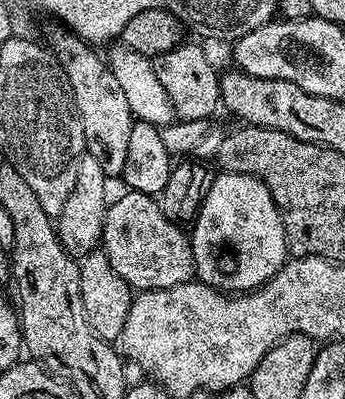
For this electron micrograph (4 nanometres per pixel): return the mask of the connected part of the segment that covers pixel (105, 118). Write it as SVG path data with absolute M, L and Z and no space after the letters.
M64 27L56 28L50 31L48 44L67 75L77 114L83 123L85 152L98 161L106 178L120 178L125 171L127 139L131 136L131 127L135 120L127 105L126 96L109 70L106 58L102 54L100 57L97 54L100 52L94 46Z

